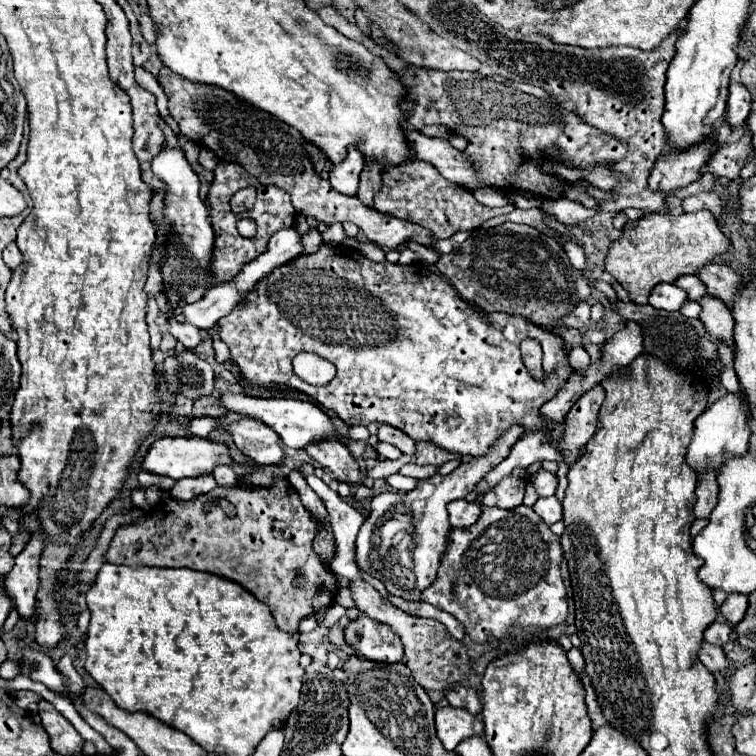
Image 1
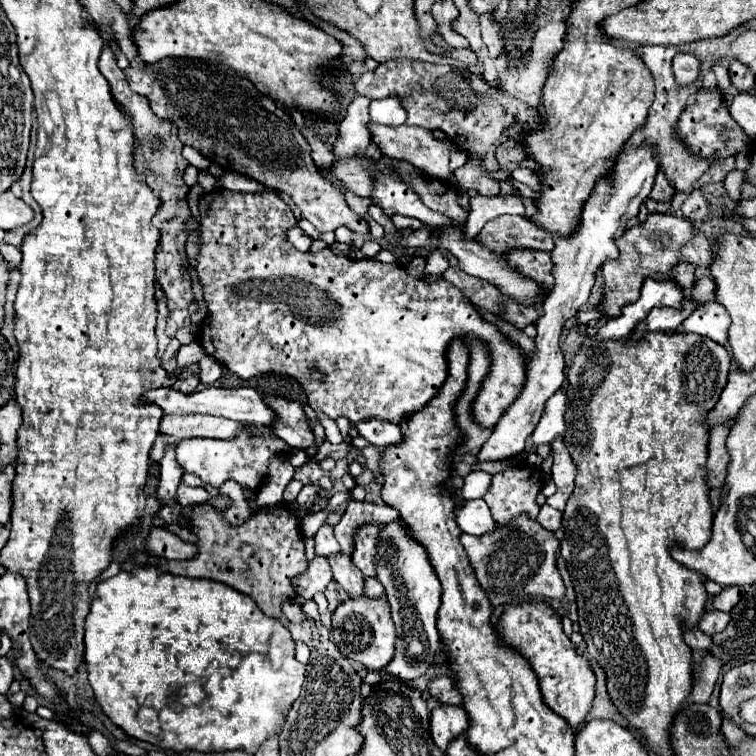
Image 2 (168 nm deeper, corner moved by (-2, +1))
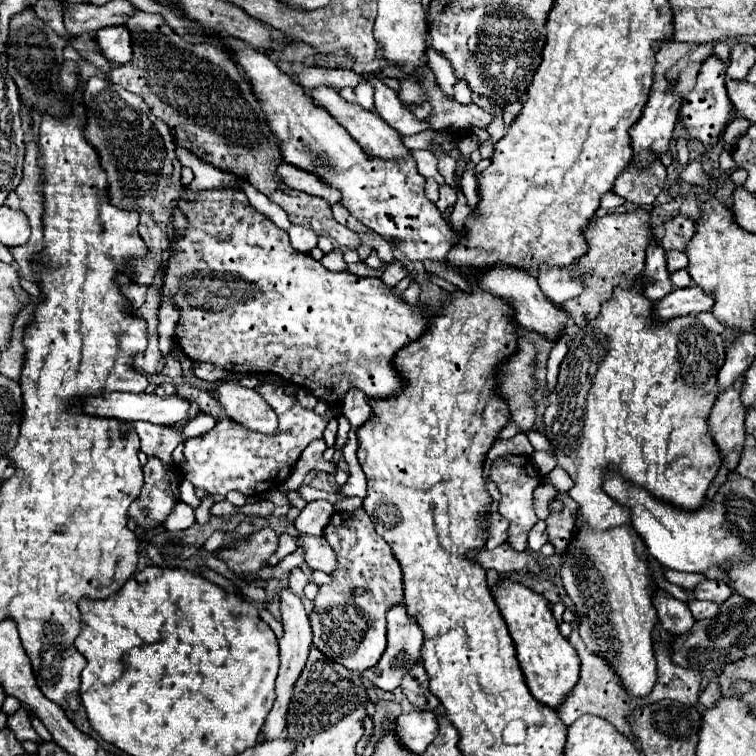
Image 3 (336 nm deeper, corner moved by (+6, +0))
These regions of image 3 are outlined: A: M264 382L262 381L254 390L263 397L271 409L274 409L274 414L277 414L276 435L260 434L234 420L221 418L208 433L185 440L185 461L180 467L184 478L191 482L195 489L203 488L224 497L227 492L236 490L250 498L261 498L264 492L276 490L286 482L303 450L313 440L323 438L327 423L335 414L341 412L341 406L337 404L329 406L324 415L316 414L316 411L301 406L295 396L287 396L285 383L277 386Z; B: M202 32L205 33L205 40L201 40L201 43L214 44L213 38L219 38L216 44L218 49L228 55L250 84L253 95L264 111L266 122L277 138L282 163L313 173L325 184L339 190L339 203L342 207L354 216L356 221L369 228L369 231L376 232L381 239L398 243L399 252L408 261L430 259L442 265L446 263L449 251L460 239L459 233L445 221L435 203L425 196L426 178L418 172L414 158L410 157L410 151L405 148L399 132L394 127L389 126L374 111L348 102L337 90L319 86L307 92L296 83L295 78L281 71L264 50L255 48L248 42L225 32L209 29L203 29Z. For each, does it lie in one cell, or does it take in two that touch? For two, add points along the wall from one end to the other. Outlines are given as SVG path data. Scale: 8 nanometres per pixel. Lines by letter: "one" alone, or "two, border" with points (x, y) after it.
A: one
B: two, border (307, 92), (358, 143), (360, 148), (369, 157), (394, 159), (399, 156), (409, 157)

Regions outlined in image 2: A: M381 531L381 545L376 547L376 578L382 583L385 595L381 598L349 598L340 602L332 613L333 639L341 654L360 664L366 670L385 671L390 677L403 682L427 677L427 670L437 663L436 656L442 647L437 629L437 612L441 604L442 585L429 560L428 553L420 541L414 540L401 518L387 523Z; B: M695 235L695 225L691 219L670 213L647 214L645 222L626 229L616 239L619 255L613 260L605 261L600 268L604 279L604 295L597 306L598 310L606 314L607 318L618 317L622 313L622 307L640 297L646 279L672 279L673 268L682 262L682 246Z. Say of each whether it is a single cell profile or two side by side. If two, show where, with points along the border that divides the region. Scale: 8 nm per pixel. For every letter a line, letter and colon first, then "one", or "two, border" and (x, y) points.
A: two, border (385, 594), (389, 604), (390, 617), (396, 631), (395, 651), (384, 668), (385, 670)
B: one

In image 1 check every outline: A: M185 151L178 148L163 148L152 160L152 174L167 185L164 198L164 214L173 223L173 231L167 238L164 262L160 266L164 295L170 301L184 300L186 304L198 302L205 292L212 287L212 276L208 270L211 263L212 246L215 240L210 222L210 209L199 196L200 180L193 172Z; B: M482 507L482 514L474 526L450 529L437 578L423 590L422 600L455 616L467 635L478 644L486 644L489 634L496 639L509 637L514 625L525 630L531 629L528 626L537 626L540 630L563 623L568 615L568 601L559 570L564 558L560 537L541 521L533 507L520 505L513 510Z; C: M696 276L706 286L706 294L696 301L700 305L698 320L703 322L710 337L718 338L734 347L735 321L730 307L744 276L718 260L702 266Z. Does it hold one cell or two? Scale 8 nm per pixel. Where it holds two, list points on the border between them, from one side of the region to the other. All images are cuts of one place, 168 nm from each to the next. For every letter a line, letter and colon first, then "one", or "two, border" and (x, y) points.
A: one
B: one
C: two, border (706, 293), (708, 292), (718, 297), (729, 307)

